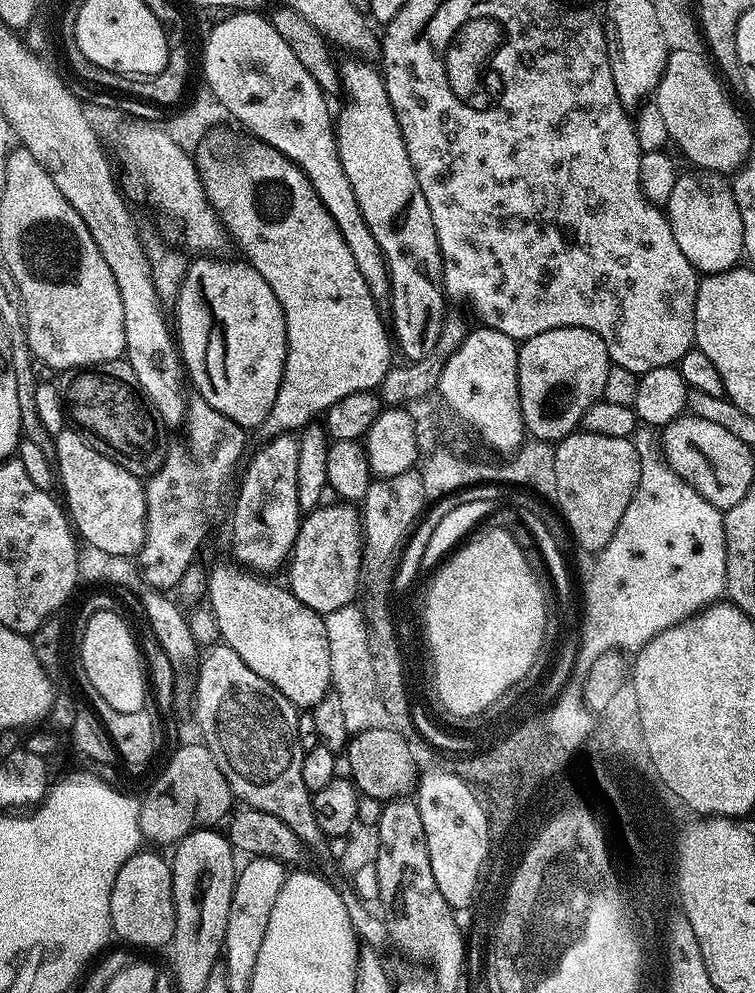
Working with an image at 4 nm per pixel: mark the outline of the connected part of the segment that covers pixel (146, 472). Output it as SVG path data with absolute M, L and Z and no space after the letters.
M127 359L94 364L73 376L68 392L66 388L66 412L71 423L87 433L98 454L106 454L110 462L118 462L132 476L147 478L157 472L165 453L156 441L158 416Z

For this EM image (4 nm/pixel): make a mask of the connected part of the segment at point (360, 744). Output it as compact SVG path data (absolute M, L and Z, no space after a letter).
M366 729L355 733L346 745L350 779L363 795L381 802L404 798L413 791L418 780L418 767L409 747L392 729Z

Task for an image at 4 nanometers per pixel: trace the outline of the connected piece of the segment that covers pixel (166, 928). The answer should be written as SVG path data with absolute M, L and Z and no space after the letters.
M137 850L135 854L118 870L114 886L110 890L110 918L112 930L117 937L121 936L128 944L137 944L140 948L160 948L171 945L174 934L174 898L172 897L172 866L156 852Z

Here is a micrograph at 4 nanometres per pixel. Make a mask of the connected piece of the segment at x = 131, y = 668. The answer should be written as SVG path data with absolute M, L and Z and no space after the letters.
M115 610L96 613L90 618L90 622L86 624L85 632L78 636L80 660L86 678L90 680L90 686L94 686L94 690L102 696L107 705L123 713L142 711L146 708L146 703L144 703L144 692L146 696L146 665L142 659L142 648L137 637L136 640L132 637L127 622L119 614L120 612Z

